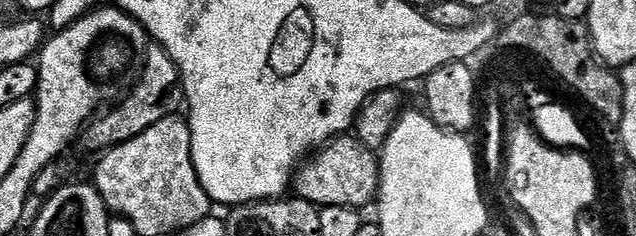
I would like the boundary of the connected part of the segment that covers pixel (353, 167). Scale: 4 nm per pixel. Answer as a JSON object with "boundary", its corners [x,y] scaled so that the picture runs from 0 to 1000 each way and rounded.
{"boundary":[[[553,568],[531,576],[511,610],[470,716],[462,763],[464,826],[505,886],[544,873],[572,890],[583,847],[586,860],[593,843],[596,809],[597,682],[593,648]]]}

